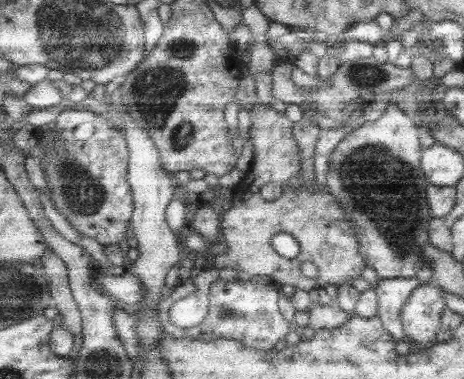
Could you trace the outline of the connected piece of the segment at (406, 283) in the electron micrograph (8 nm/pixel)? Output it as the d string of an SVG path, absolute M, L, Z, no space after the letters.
M390 278L390 280L378 280L372 288L376 292L376 316L382 322L382 328L394 338L394 342L404 340L404 330L400 324L400 310L408 296L412 296L412 290L418 286L418 280L412 278Z

